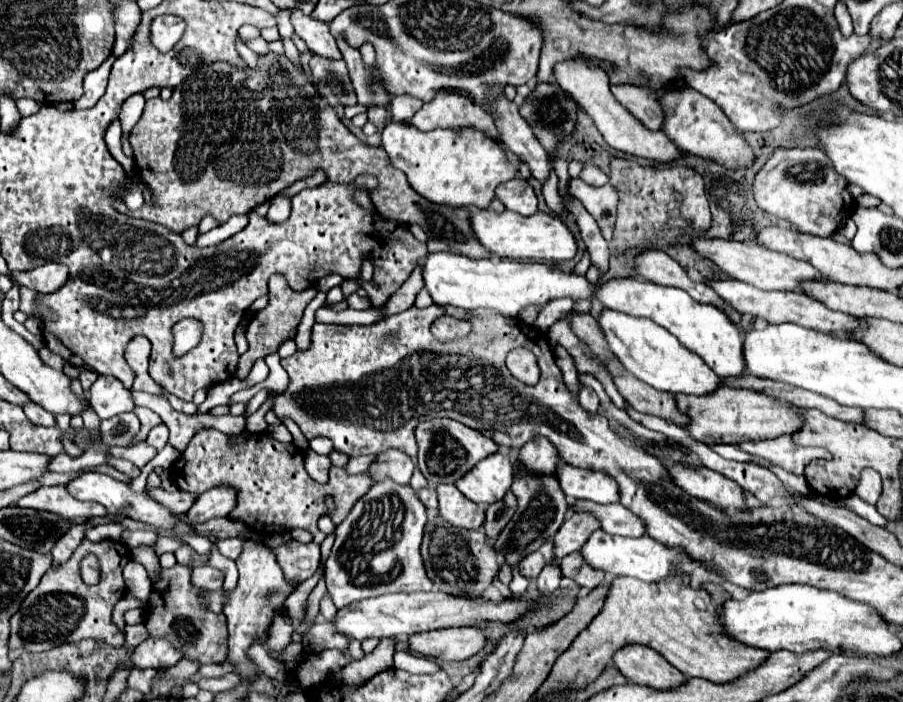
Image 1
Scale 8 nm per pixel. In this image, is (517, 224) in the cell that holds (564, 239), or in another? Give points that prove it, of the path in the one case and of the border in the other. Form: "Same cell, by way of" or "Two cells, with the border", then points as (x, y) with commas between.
Same cell, by way of (562, 239)

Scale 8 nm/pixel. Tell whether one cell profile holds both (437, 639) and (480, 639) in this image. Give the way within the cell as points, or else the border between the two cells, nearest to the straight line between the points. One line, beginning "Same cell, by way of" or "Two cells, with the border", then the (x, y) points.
Same cell, by way of (458, 636)

